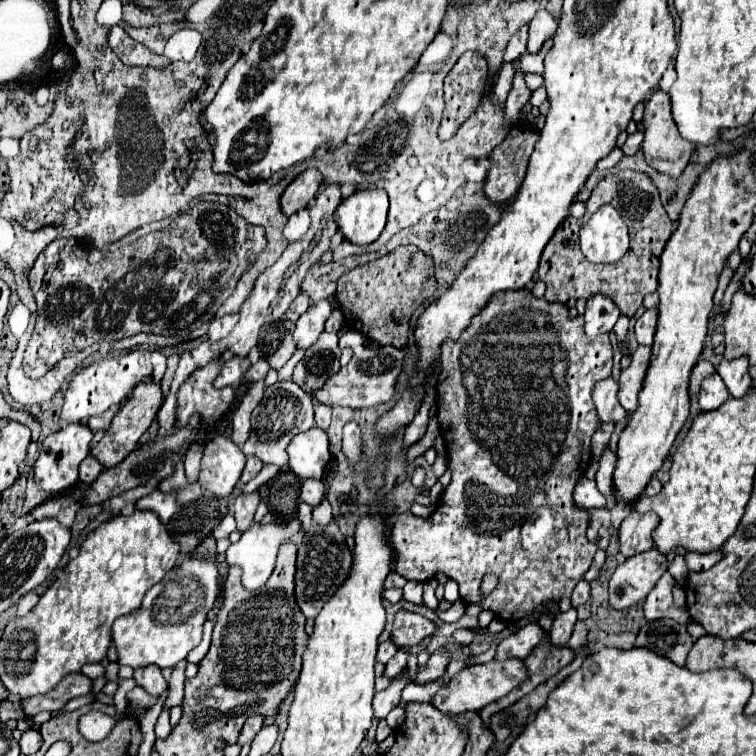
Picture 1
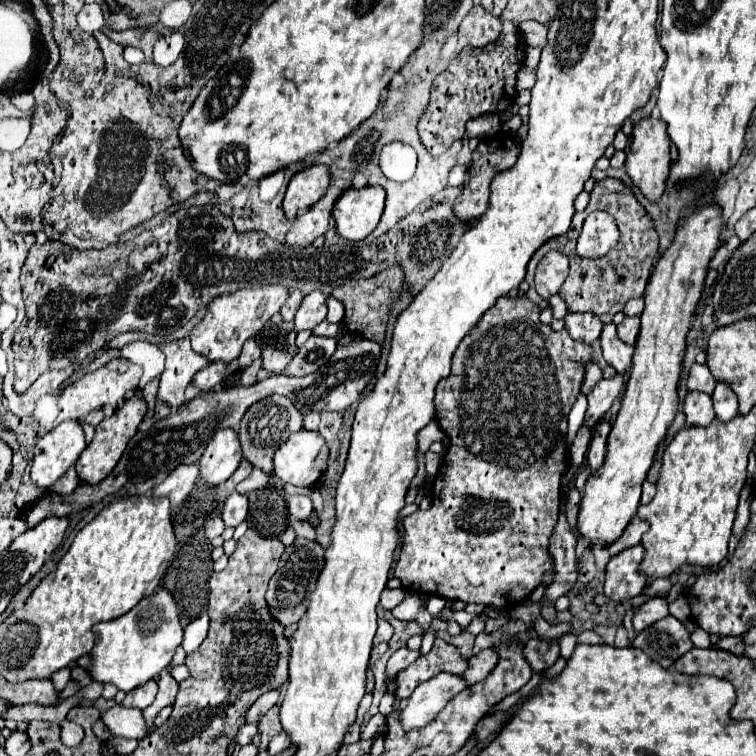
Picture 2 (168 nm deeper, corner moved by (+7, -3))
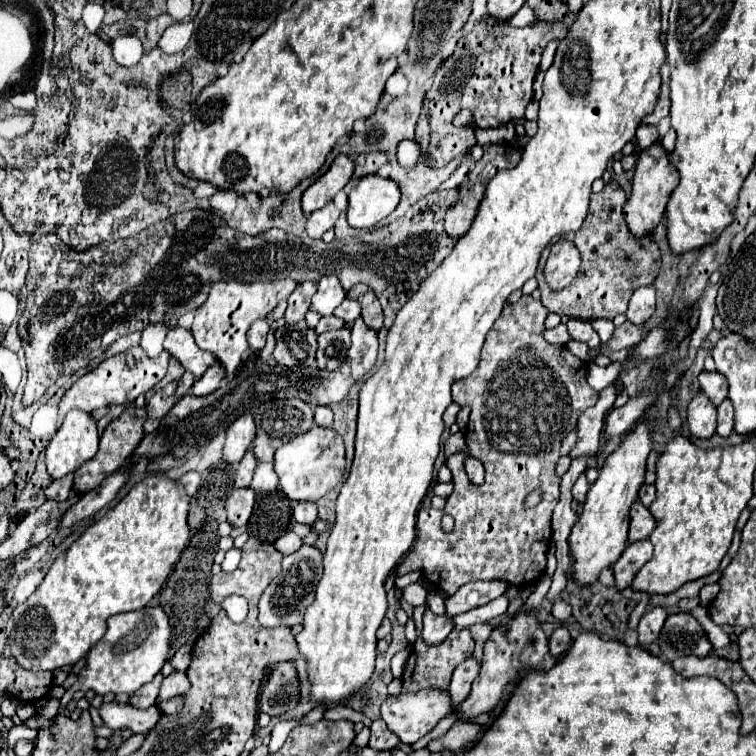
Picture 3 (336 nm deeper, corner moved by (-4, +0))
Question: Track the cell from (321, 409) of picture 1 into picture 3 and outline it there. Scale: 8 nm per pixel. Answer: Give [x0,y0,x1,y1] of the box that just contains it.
[315,406,333,426]

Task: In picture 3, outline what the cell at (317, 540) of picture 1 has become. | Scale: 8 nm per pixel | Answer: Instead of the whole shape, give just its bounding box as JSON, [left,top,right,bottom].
[259,544,323,626]

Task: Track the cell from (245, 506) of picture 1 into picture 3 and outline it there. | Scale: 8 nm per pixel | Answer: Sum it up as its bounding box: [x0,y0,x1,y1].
[225,488,255,526]

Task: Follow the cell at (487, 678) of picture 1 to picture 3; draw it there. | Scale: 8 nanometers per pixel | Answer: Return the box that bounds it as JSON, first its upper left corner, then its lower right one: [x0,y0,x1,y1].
[381,690,453,744]

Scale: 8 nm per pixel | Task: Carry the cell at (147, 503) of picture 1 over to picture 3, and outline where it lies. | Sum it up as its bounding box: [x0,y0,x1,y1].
[179,472,201,496]

